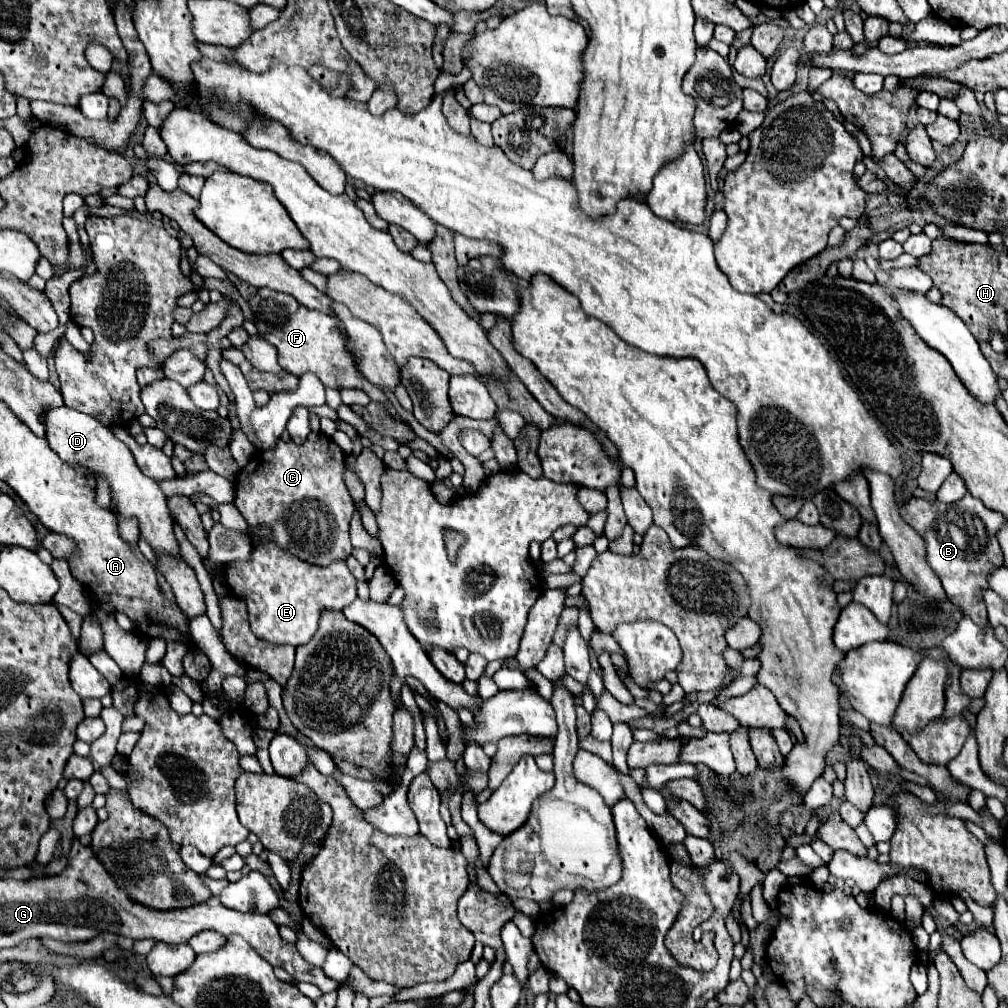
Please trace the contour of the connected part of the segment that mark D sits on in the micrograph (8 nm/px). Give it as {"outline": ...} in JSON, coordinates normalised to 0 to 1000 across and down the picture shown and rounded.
{"outline":[[[67,403],[46,405],[42,417],[46,421],[46,437],[50,444],[63,458],[75,458],[79,462],[85,462],[91,468],[91,472],[99,470],[109,480],[111,506],[121,514],[135,512],[139,518],[139,530],[149,538],[153,548],[167,548],[177,552],[177,538],[171,526],[171,512],[165,504],[165,492],[155,476],[139,468],[129,444],[123,438],[119,438],[107,423],[97,419],[97,415]]]}

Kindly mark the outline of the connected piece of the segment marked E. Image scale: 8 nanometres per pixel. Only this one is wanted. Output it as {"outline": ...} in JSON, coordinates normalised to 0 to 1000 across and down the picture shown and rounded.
{"outline":[[[260,536],[246,556],[232,556],[222,562],[222,567],[230,589],[246,601],[250,627],[268,639],[306,639],[321,605],[339,605],[353,593],[353,573],[341,556],[325,562],[306,560],[270,536]]]}

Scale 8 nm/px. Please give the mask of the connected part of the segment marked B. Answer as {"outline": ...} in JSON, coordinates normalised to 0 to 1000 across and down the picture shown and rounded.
{"outline":[[[958,490],[952,498],[935,500],[917,494],[903,494],[895,504],[895,514],[919,536],[919,556],[931,569],[940,593],[950,599],[958,611],[968,619],[978,621],[978,599],[974,585],[980,581],[978,571],[984,563],[994,562],[994,546],[988,536],[990,524],[998,514],[986,506],[980,506],[972,496]]]}

